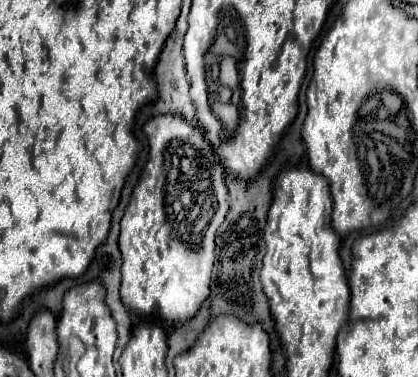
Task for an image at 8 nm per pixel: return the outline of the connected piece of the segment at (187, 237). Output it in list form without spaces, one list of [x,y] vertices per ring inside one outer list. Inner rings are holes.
[[[157,115],[145,123],[143,133],[149,141],[149,159],[121,219],[121,299],[125,307],[137,315],[161,317],[161,321],[169,321],[173,325],[187,323],[209,297],[211,269],[215,263],[215,235],[229,211],[225,167],[217,159],[213,145],[205,139],[203,131],[183,119],[183,115]]]

